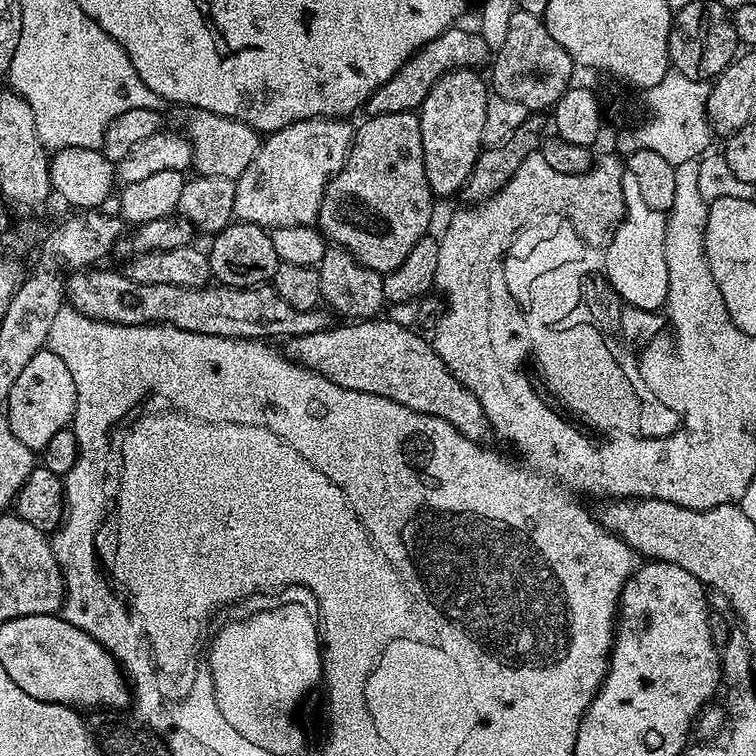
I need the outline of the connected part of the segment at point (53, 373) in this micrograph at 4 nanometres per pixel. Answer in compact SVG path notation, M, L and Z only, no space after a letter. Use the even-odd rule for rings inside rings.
M46 346L41 348L30 363L22 370L22 374L14 382L14 390L10 390L6 415L10 422L10 430L14 430L14 438L22 442L22 446L33 450L42 450L58 430L69 427L72 415L76 412L76 387L74 377L58 354L54 354Z

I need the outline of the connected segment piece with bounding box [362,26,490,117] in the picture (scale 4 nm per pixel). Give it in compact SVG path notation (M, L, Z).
M461 26L447 28L438 38L427 40L411 56L407 62L392 75L389 80L382 82L374 94L364 104L362 112L365 117L377 116L378 114L394 114L395 112L416 112L420 104L430 94L430 90L439 80L457 68L479 69L479 64L487 65L490 60L490 51L480 35L479 31L467 32Z

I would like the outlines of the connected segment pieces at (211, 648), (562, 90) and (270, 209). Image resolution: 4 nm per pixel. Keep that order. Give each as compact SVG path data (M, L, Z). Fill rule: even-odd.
M288 580L282 589L284 604L269 612L256 612L245 620L232 620L216 637L211 637L206 648L216 675L216 690L224 715L249 740L264 744L264 748L276 748L276 752L288 752L296 742L298 729L293 726L292 704L300 700L300 692L316 680L316 660L328 660L328 636L324 636L324 611L320 604L320 592L306 586L304 580Z
M516 10L510 18L506 42L494 52L491 68L491 91L502 98L511 98L513 102L522 102L522 106L526 106L532 114L543 113L543 108L555 109L562 94L566 94L573 83L574 62L570 54L566 54L566 50L562 50L562 46L550 38L550 30L546 30L540 16L521 10Z
M319 116L313 120L303 120L302 122L294 122L290 126L286 126L282 130L265 135L263 137L258 154L254 158L254 162L250 162L250 166L246 166L246 170L242 170L242 174L235 180L236 189L234 190L234 216L237 221L245 224L256 224L259 228L274 229L282 226L302 226L303 224L315 225L317 223L316 215L322 206L322 194L326 190L326 186L331 182L332 178L338 174L338 170L342 170L342 166L346 162L349 150L352 149L352 141L354 139L353 125L348 125L349 121L344 118L325 118Z

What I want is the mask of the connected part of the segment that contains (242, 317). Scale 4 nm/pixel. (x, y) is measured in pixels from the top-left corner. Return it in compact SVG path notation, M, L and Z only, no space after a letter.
M104 266L73 271L73 276L69 275L66 280L66 300L84 316L105 320L108 324L169 324L187 332L265 342L276 342L279 336L291 338L314 334L334 324L333 317L323 307L294 310L294 306L290 306L290 302L286 302L286 298L282 298L282 294L275 292L268 284L259 284L256 288L187 288L134 282L123 271L107 272L100 267Z

